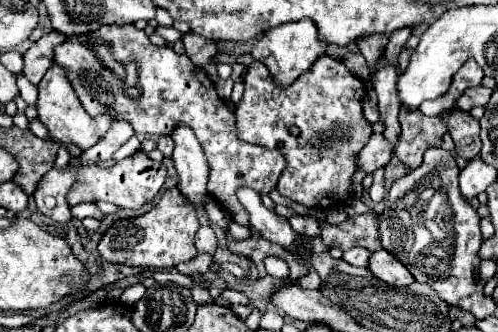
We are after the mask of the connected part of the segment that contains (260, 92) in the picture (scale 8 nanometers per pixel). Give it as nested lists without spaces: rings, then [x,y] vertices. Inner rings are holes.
[[[323,55],[311,65],[307,73],[297,77],[289,87],[279,87],[261,61],[253,61],[247,67],[245,73],[245,95],[237,105],[237,133],[243,141],[261,145],[261,147],[279,147],[287,165],[279,177],[277,191],[291,199],[293,203],[301,203],[305,207],[313,209],[339,209],[345,207],[347,201],[351,201],[351,185],[353,185],[353,175],[357,171],[357,155],[363,149],[363,145],[369,141],[373,135],[373,125],[365,119],[363,115],[363,97],[365,97],[365,83],[355,77],[341,61]],[[295,125],[301,133],[295,137],[289,127]]]

